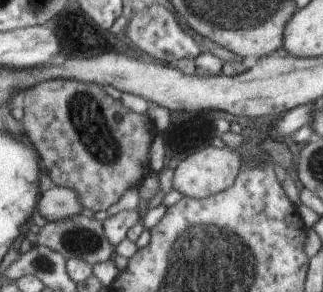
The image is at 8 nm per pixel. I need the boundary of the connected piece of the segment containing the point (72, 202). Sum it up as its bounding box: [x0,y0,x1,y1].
[38,185,82,222]

